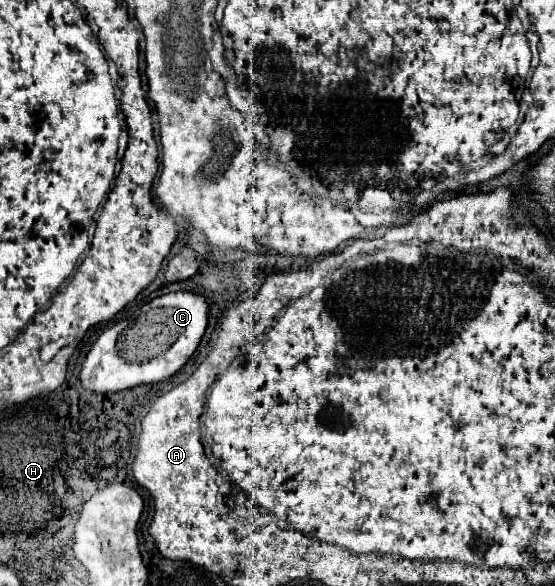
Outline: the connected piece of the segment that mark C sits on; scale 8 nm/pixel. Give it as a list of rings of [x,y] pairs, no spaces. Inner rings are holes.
[[[187,291],[161,295],[137,309],[131,319],[114,323],[97,337],[81,365],[79,385],[85,391],[107,395],[137,385],[151,385],[163,381],[187,363],[187,359],[197,349],[205,327],[207,303],[201,295]]]

